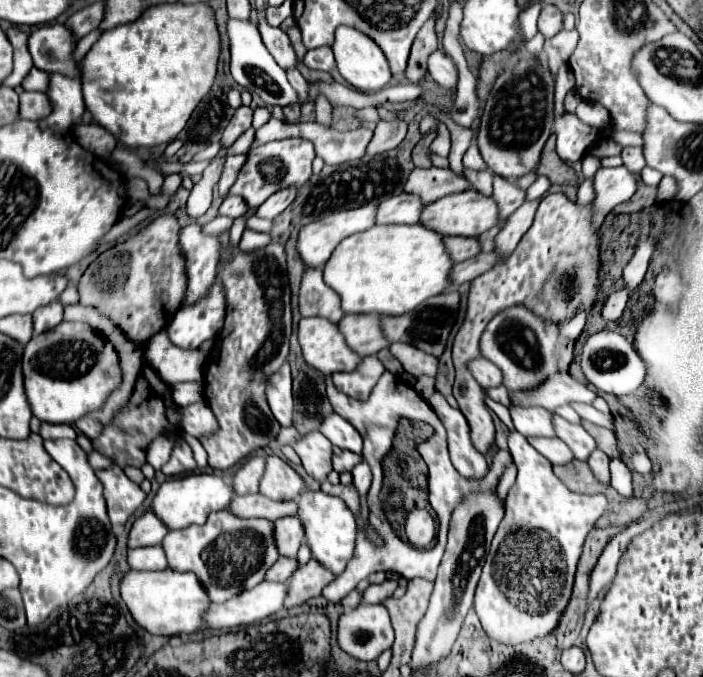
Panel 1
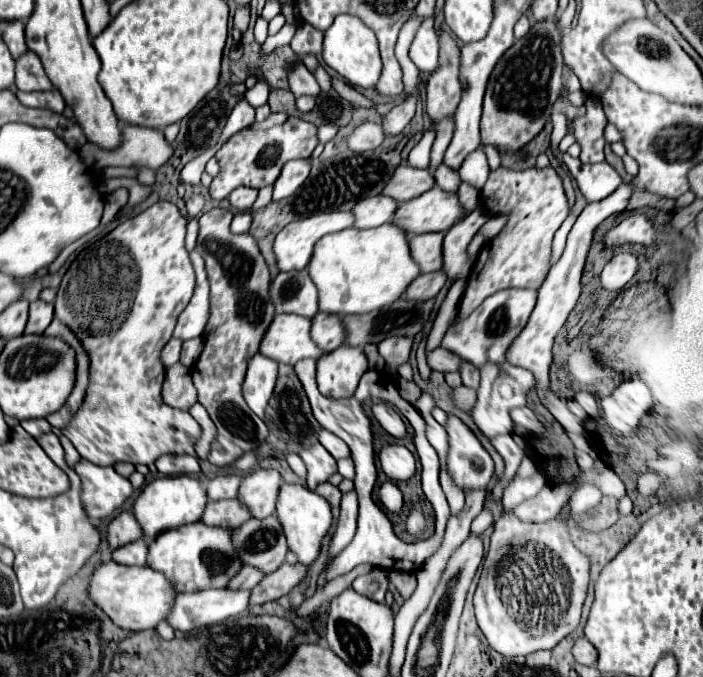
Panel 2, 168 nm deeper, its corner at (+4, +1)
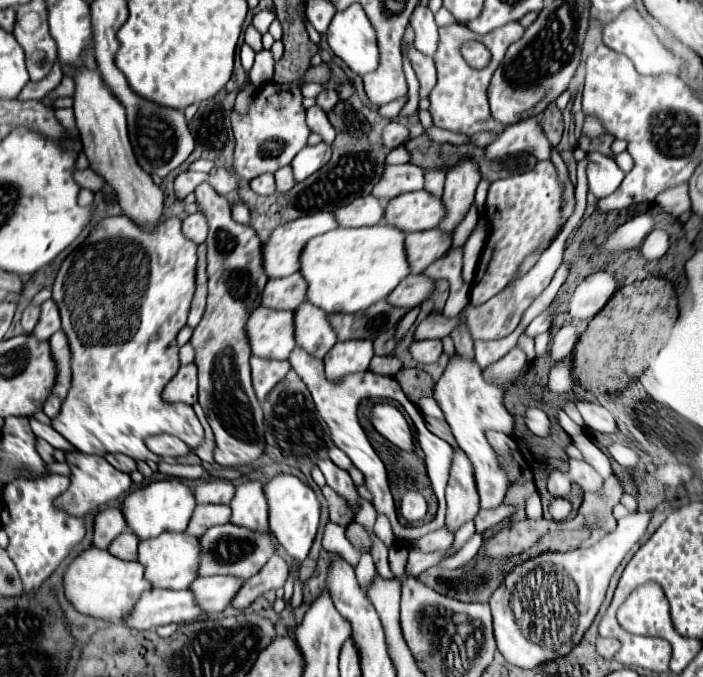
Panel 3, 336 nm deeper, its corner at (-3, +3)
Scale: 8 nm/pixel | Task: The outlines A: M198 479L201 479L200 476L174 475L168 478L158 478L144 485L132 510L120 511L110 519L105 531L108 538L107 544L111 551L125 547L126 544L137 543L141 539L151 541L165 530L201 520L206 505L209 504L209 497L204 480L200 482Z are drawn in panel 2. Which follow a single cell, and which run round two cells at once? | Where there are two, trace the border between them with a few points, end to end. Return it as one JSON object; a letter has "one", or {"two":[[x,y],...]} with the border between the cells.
{"A":{"two":[[132,510],[133,515],[144,531],[145,538]]}}

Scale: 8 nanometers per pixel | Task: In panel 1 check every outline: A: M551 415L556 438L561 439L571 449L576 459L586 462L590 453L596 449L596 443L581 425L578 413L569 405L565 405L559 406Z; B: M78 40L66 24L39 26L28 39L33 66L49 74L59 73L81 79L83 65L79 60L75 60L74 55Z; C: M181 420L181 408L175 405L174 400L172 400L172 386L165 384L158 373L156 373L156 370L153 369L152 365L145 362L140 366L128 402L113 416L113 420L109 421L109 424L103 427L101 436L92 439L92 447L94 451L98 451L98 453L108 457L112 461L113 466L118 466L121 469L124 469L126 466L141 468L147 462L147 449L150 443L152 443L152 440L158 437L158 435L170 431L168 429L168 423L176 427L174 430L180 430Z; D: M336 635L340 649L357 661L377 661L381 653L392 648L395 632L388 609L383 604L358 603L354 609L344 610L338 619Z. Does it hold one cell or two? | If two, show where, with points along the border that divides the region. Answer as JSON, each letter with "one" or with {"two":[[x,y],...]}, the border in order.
{"A":{"two":[[553,411],[571,423],[580,424]]},"B":"one","C":"one","D":"one"}

